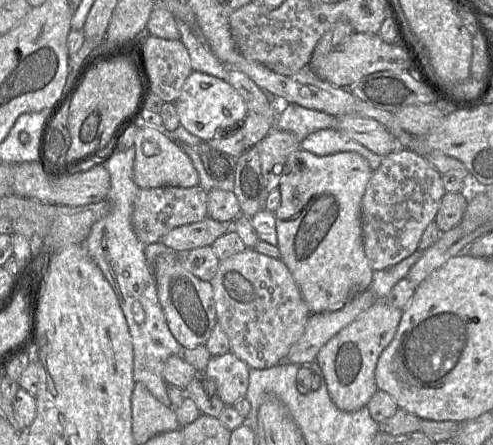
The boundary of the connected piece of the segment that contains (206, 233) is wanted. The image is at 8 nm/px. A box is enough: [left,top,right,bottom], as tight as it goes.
[160,217,230,252]

